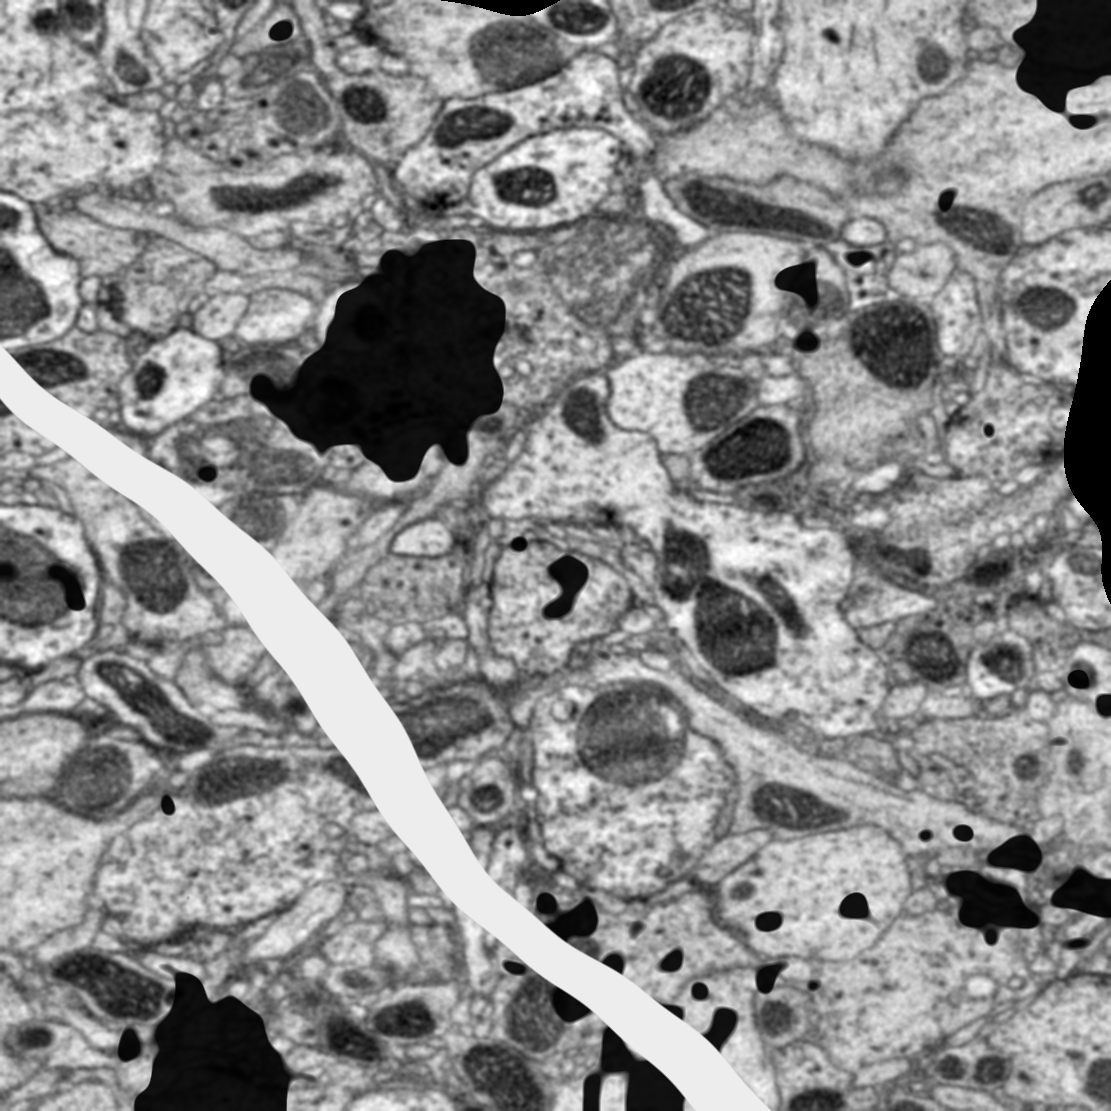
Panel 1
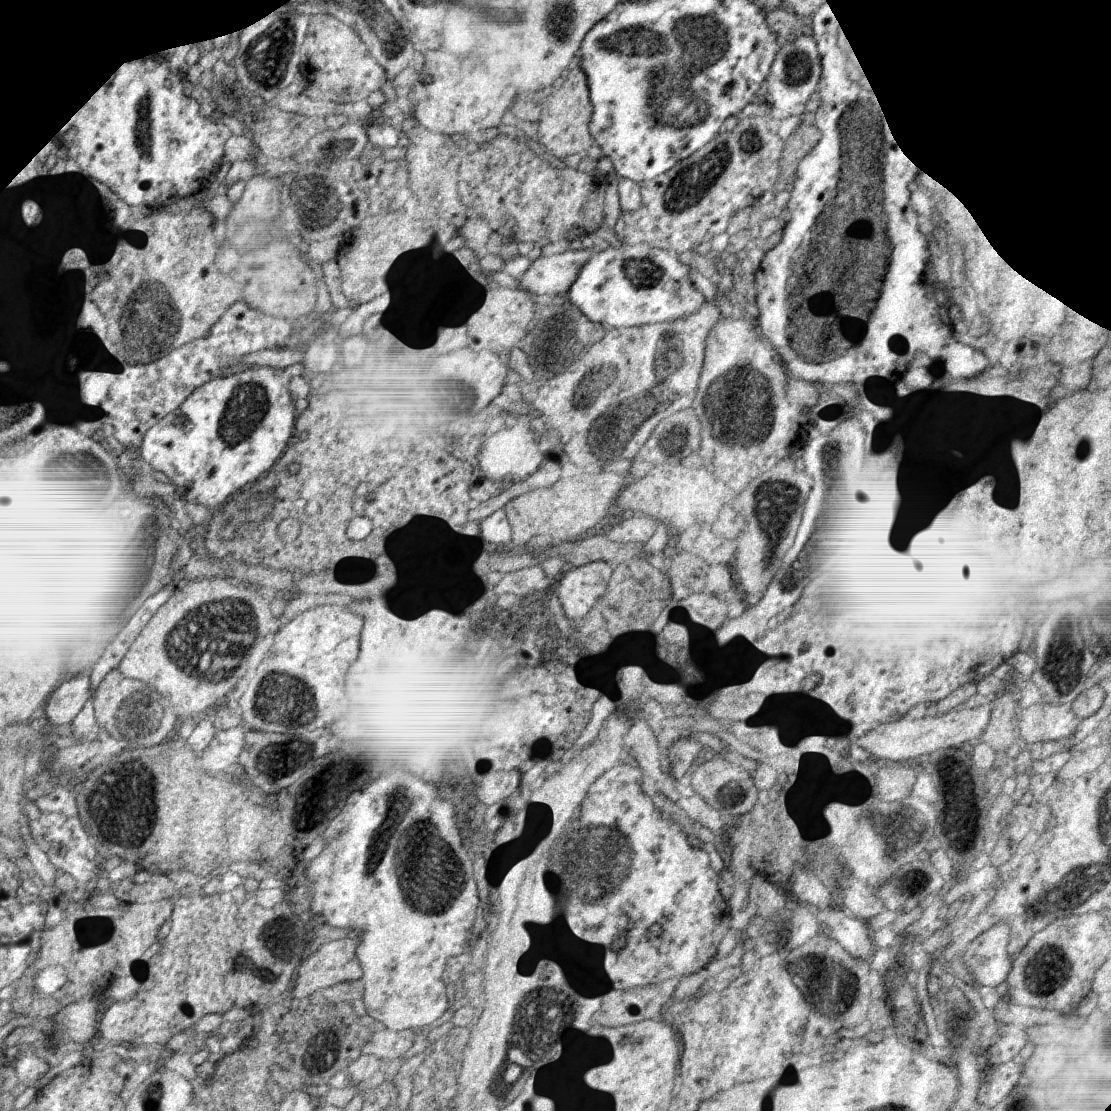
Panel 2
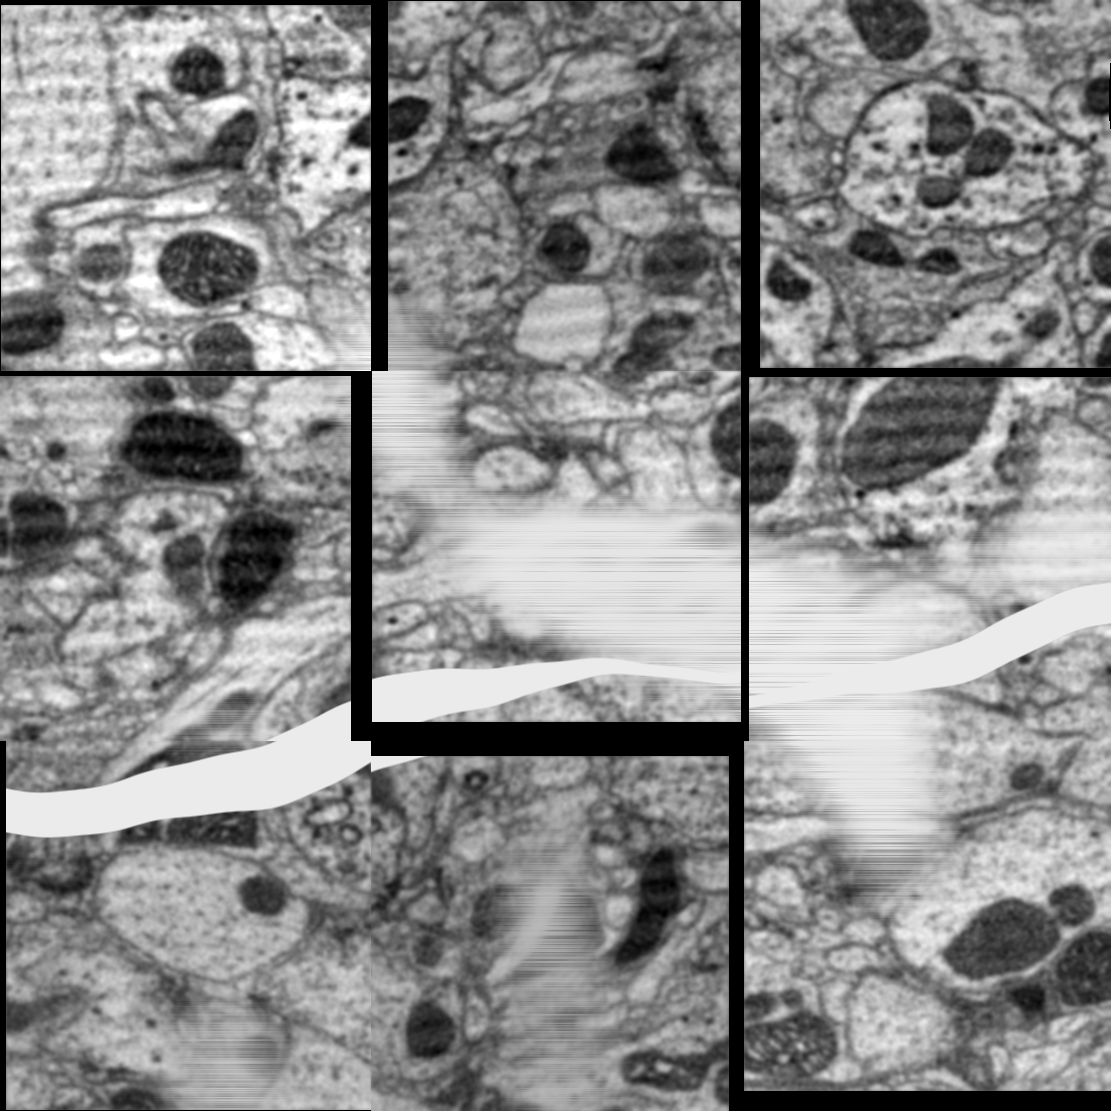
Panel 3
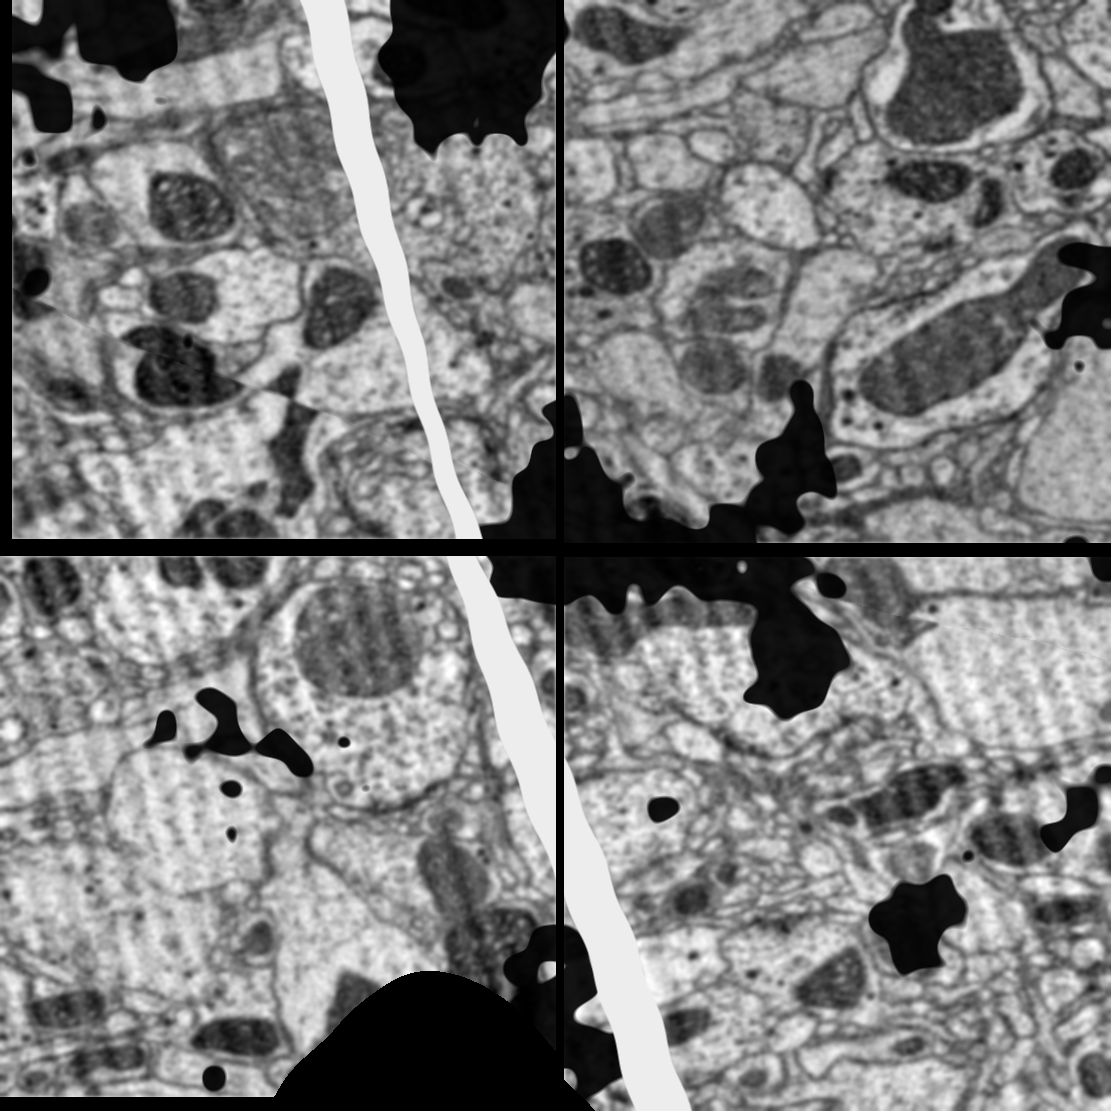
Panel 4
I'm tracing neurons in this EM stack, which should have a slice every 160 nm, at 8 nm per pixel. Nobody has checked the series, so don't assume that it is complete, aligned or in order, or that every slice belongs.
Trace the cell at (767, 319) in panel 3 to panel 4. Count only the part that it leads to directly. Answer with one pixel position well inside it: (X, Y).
(765, 203)

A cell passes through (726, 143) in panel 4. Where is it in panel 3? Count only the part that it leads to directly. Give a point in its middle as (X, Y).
(727, 219)

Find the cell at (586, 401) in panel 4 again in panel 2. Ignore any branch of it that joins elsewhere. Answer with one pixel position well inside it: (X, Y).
(580, 589)

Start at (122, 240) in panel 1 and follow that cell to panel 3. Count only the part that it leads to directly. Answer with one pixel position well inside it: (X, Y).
(839, 109)

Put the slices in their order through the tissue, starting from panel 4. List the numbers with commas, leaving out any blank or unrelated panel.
4, 1, 2, 3

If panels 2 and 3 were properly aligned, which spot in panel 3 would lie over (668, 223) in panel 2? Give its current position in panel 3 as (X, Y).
(834, 254)

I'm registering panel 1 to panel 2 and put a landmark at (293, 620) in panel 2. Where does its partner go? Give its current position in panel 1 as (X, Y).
(631, 361)

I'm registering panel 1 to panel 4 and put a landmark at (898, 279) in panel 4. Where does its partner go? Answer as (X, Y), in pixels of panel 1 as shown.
(33, 486)

